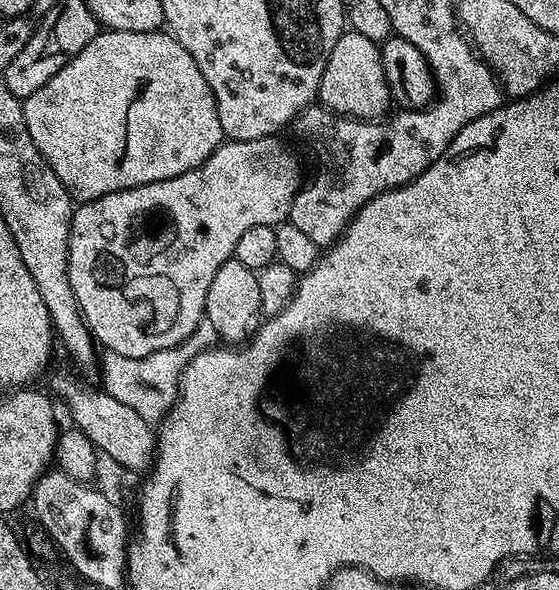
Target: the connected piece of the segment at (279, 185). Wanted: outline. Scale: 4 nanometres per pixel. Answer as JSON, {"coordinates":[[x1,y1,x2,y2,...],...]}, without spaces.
{"coordinates":[[281,138,257,139,256,141,226,141,216,148,212,157,204,161,201,167,192,169,183,175,171,179,161,179,155,183,145,183,139,187,129,187,116,193,108,193,99,199,87,203,78,203,70,217,70,240,68,241,68,281,72,281,72,293,80,305,80,313,94,335,95,343,106,351,124,353,124,357,148,357,160,349,174,347,182,343,196,329,196,325,205,316,208,288,212,286,212,277,224,261,234,258,234,246,240,241,247,229,256,229,256,225,268,225,277,228,278,223,285,224,290,217,292,201,298,196,298,159,281,143]]}

